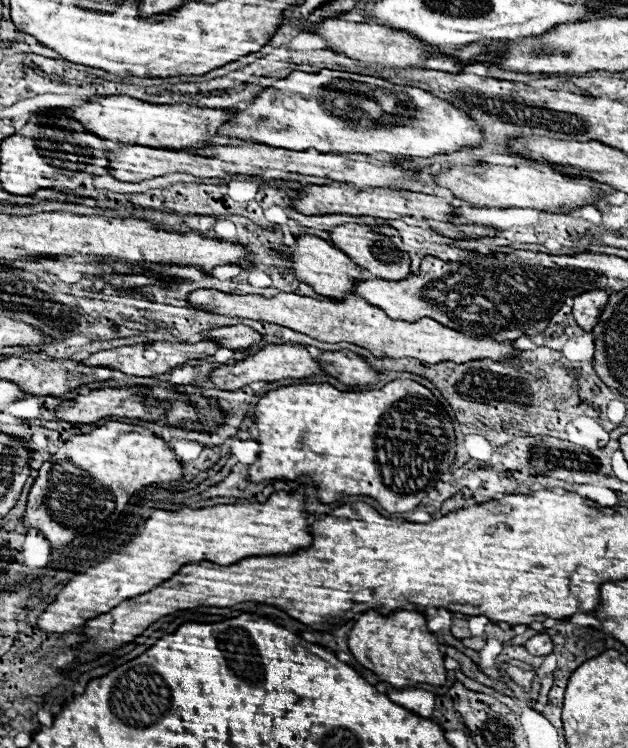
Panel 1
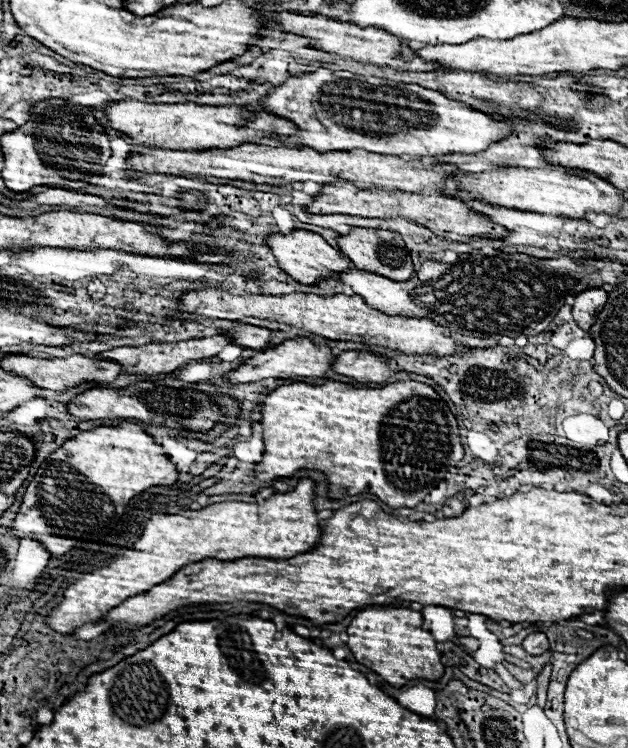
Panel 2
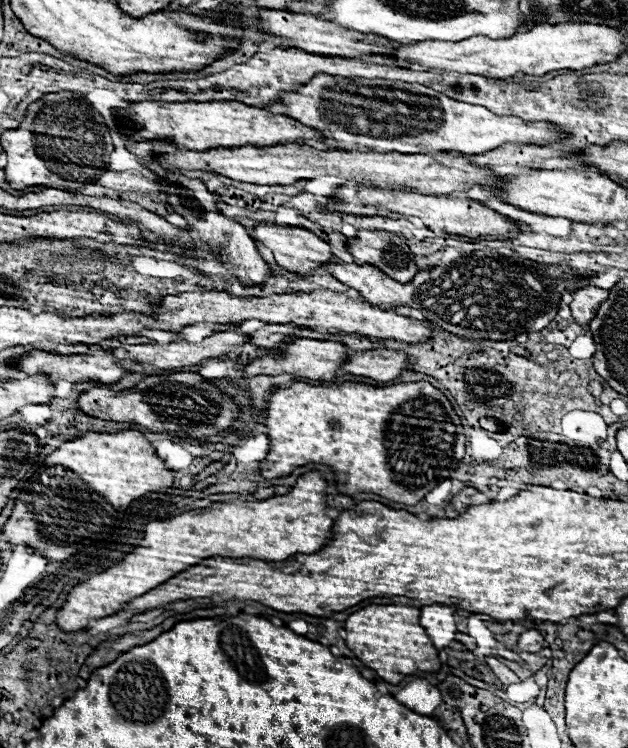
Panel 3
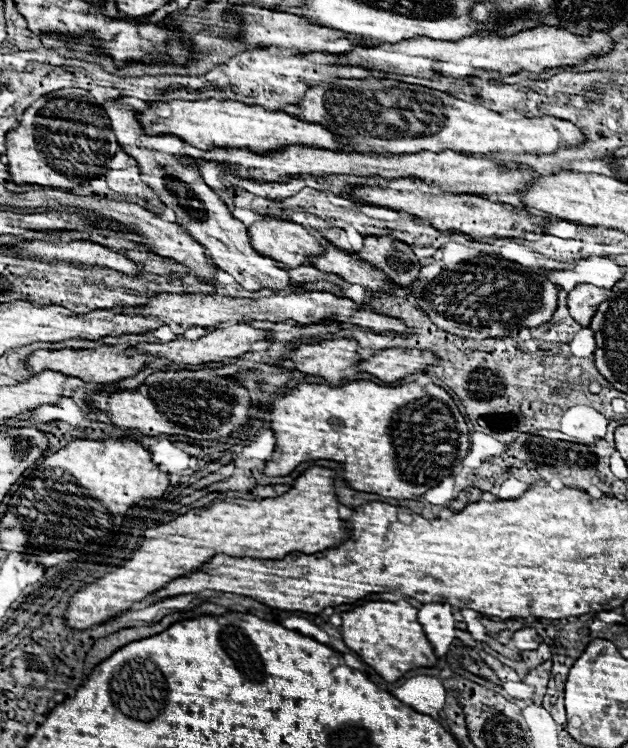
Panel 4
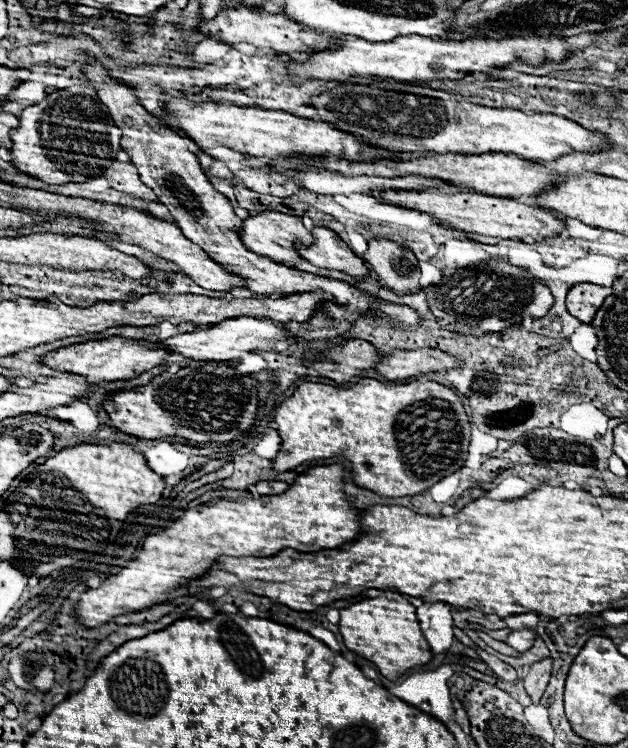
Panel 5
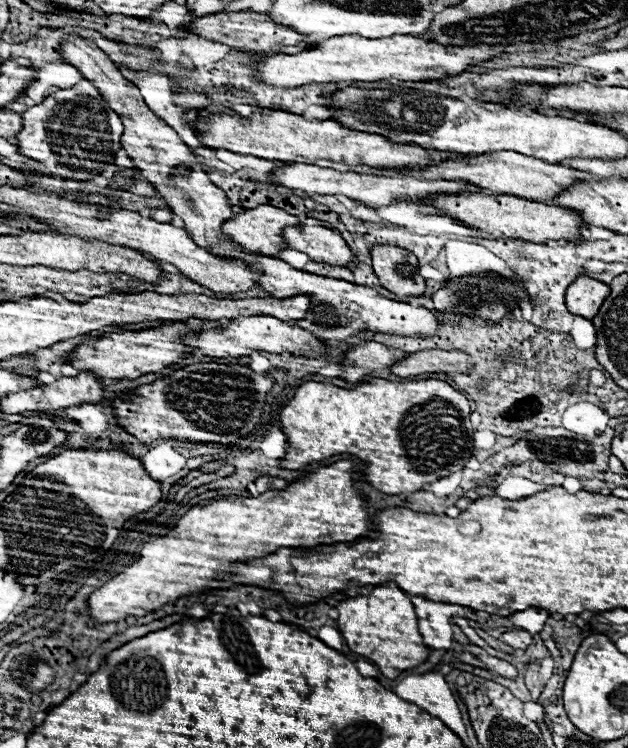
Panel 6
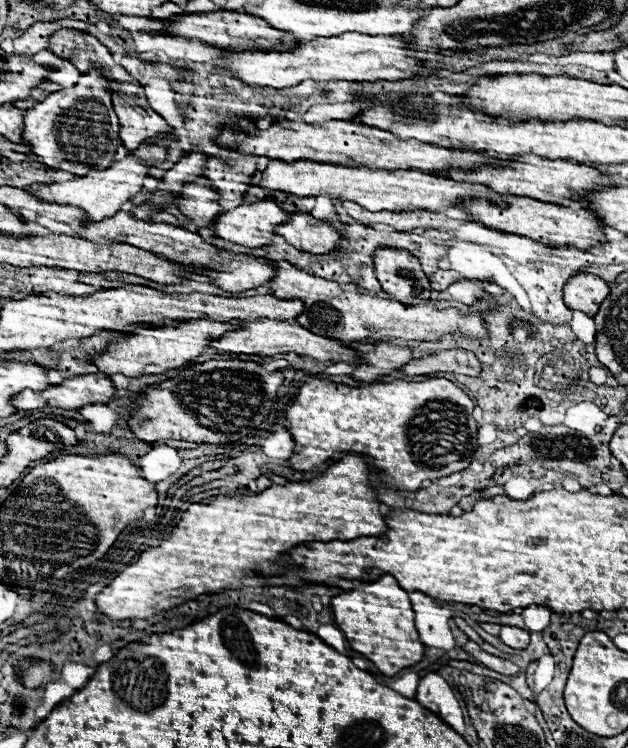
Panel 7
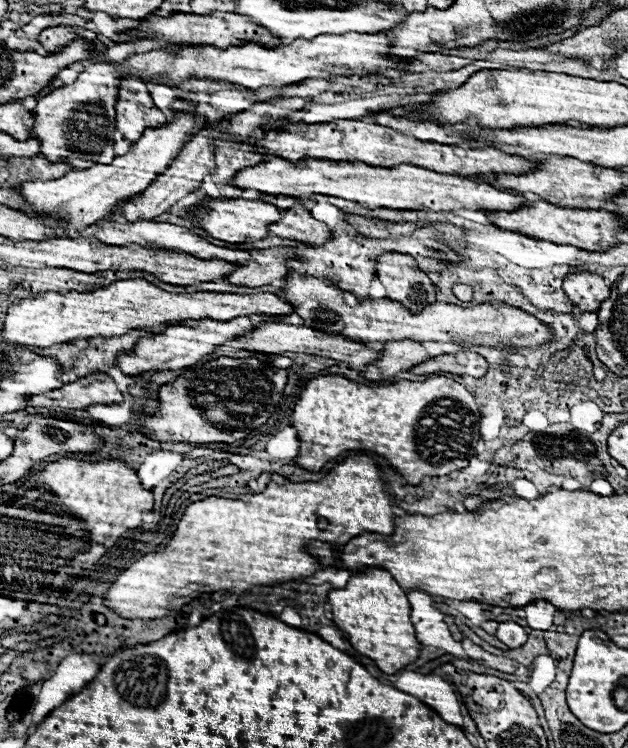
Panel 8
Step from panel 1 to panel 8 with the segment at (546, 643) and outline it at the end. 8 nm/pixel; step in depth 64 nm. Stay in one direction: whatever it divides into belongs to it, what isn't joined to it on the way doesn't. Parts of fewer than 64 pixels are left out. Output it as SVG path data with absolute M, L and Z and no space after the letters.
M500 622L496 638L502 640L508 648L520 648L528 640L528 634L516 622Z

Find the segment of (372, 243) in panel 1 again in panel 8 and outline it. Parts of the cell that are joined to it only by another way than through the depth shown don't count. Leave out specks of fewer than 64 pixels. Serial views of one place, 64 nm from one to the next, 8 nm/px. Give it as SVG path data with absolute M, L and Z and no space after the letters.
M392 252L378 256L376 274L384 284L388 298L408 306L408 310L418 312L426 304L436 302L434 284L418 268L418 262L408 254Z

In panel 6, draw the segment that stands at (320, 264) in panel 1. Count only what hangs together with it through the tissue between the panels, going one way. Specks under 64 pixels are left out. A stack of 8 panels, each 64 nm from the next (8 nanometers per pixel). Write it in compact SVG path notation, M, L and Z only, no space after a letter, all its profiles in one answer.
M258 206L236 214L234 220L222 224L224 234L228 234L236 244L248 252L262 256L278 256L284 246L284 230L288 226L298 226L298 216L292 216L276 206Z

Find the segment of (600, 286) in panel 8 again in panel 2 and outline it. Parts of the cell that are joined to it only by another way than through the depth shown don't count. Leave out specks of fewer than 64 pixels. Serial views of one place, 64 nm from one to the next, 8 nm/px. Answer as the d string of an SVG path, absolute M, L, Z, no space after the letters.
M590 288L588 292L580 292L580 296L574 298L574 306L572 306L576 324L580 324L580 328L588 332L590 326L596 322L598 310L606 304L606 300L608 300L608 292L602 288Z

